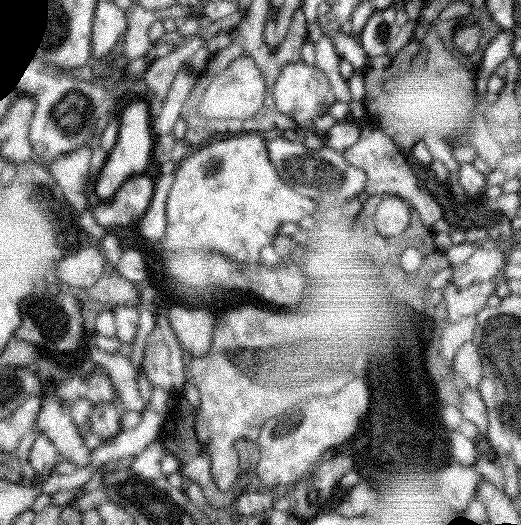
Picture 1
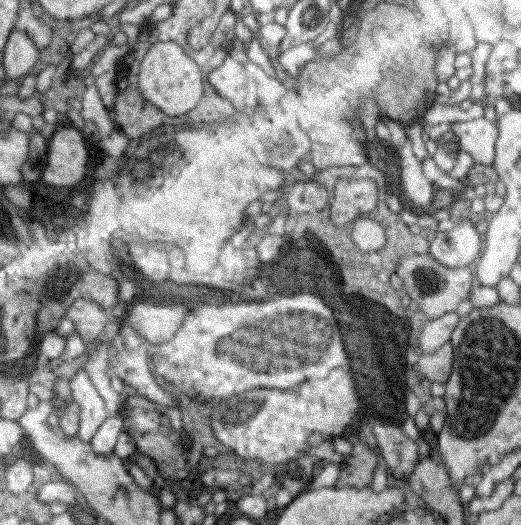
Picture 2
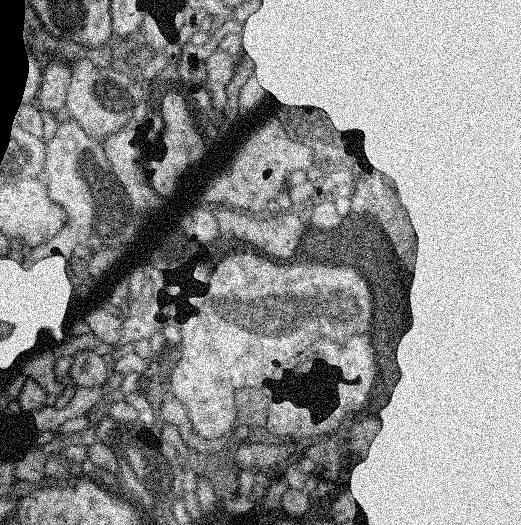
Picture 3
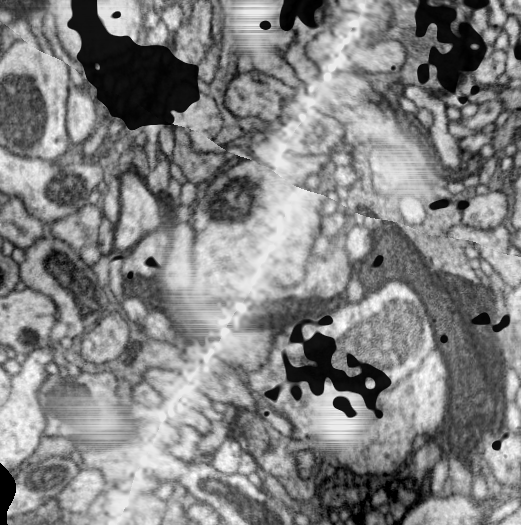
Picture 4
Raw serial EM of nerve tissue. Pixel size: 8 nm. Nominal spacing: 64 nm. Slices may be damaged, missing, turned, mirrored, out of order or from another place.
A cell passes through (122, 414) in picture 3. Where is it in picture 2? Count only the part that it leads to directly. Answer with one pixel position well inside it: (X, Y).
(105, 440)

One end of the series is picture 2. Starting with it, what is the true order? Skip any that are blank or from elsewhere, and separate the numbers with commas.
2, 4, 1, 3

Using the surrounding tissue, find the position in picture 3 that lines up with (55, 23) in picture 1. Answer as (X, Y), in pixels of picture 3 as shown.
(76, 9)

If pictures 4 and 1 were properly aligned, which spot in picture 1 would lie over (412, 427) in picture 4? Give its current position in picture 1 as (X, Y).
(323, 444)

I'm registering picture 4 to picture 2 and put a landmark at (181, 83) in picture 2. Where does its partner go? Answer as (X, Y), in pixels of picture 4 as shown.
(203, 113)

